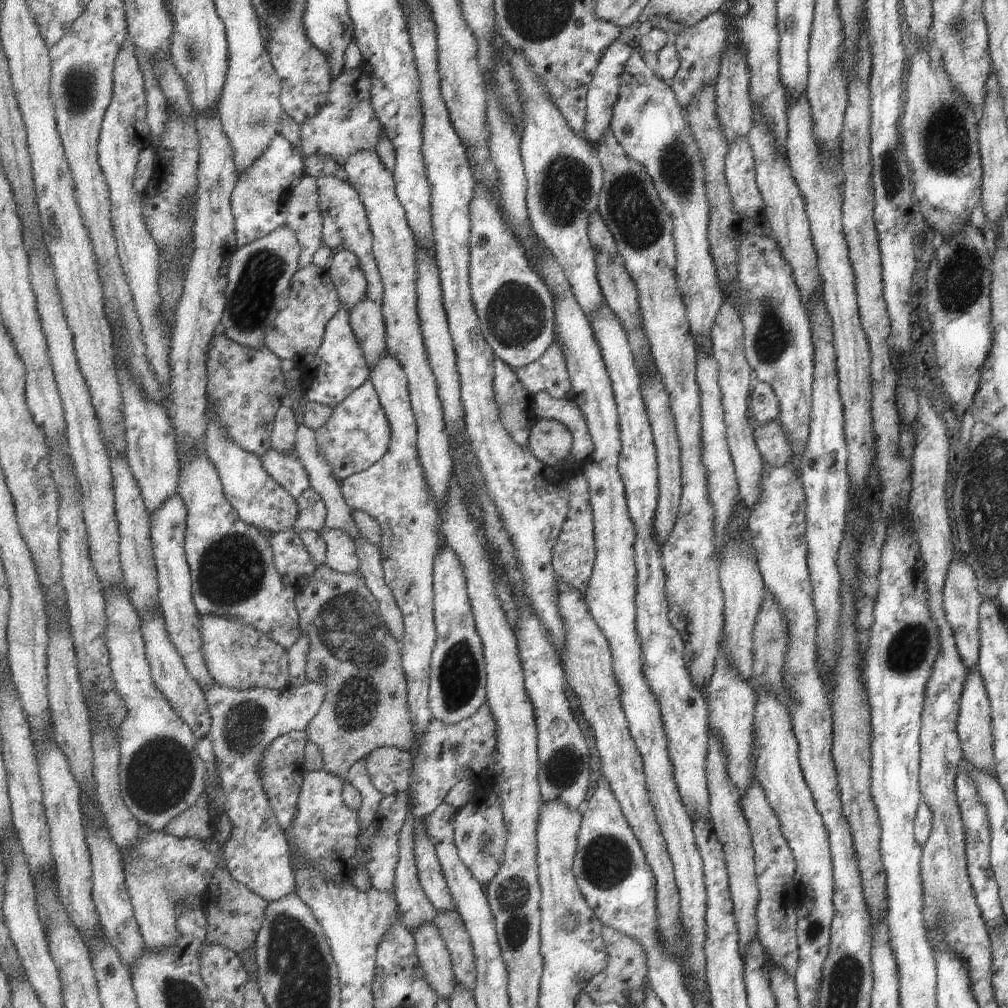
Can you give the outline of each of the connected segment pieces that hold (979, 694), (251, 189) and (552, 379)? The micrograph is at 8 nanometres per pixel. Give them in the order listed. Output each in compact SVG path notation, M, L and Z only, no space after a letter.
M978 669L966 670L966 676L958 703L956 734L960 743L962 762L969 762L975 769L983 769L992 774L992 741L990 734L990 707L988 697Z
M279 134L269 149L248 169L238 176L236 190L232 195L232 212L236 220L237 245L245 247L267 237L288 220L286 200L297 182L306 176L304 156L293 144Z
M559 339L540 360L515 370L529 392L536 394L542 390L547 392L552 399L573 399L574 387Z

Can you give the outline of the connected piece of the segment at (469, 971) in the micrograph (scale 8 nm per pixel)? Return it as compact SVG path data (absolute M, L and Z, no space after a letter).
M456 909L454 911L439 911L433 923L444 938L445 945L448 946L456 982L464 988L474 991L477 987L478 974L476 956L472 938L469 937L461 914Z

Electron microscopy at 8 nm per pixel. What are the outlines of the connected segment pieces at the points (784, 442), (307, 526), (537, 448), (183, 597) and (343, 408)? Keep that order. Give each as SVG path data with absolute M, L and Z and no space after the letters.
M777 419L757 426L754 432L756 448L763 463L781 467L792 460L792 448Z
M315 489L306 491L297 503L300 509L300 519L296 520L294 530L298 533L302 530L320 532L325 527L328 519L328 508L323 498Z
M554 419L535 420L530 437L532 454L545 465L555 466L572 454L574 439L569 428Z
M178 494L168 499L160 511L152 514L152 546L159 577L159 604L169 635L182 655L191 677L201 688L215 683L207 662L204 660L203 636L200 632L200 613L192 592L192 573L186 556L186 533L188 532L188 506Z
M371 380L348 400L335 407L328 424L316 434L321 453L331 464L334 476L339 482L345 481L353 474L367 471L380 462L393 445L392 425Z

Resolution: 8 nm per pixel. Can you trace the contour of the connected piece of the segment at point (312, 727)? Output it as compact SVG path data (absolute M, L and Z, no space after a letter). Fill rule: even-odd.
M325 564L319 565L316 575L313 576L311 583L303 591L299 591L296 599L297 611L300 613L301 629L308 635L310 639L311 648L308 655L308 681L311 683L319 683L321 680L327 684L328 694L317 714L317 717L308 725L308 742L317 744L323 750L323 759L325 764L324 771L343 777L347 782L347 774L351 768L358 762L367 759L375 750L382 747L396 747L412 753L416 746L416 728L412 724L411 714L408 708L408 680L405 677L405 672L402 664L403 645L397 641L394 635L385 625L384 617L382 616L379 602L377 598L371 593L369 586L365 583L365 578L359 573L342 574ZM321 664L324 664L326 677L321 676Z

